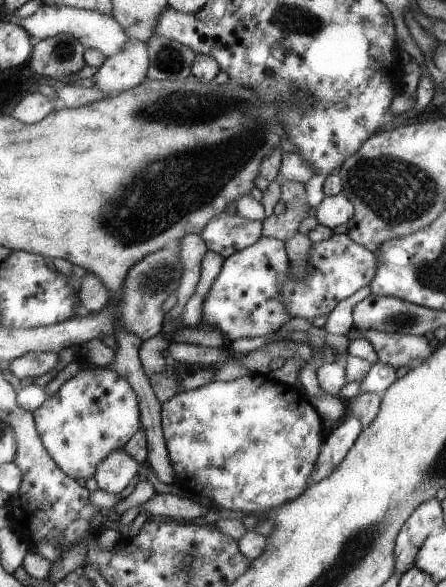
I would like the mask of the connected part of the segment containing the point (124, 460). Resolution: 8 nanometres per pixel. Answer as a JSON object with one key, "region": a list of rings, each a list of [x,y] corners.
{"region":[[[121,449],[102,462],[95,478],[100,488],[120,494],[129,485],[131,479],[134,479],[140,466],[135,459]]]}

